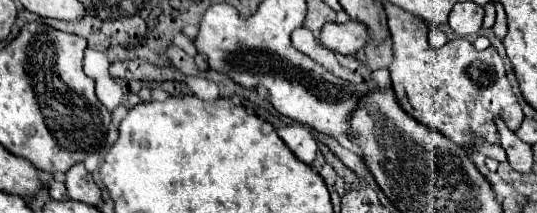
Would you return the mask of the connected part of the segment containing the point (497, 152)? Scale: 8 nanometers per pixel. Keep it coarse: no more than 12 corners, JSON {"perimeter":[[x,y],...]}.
{"perimeter":[[478,145],[476,151],[500,163],[506,153],[500,145]]}

